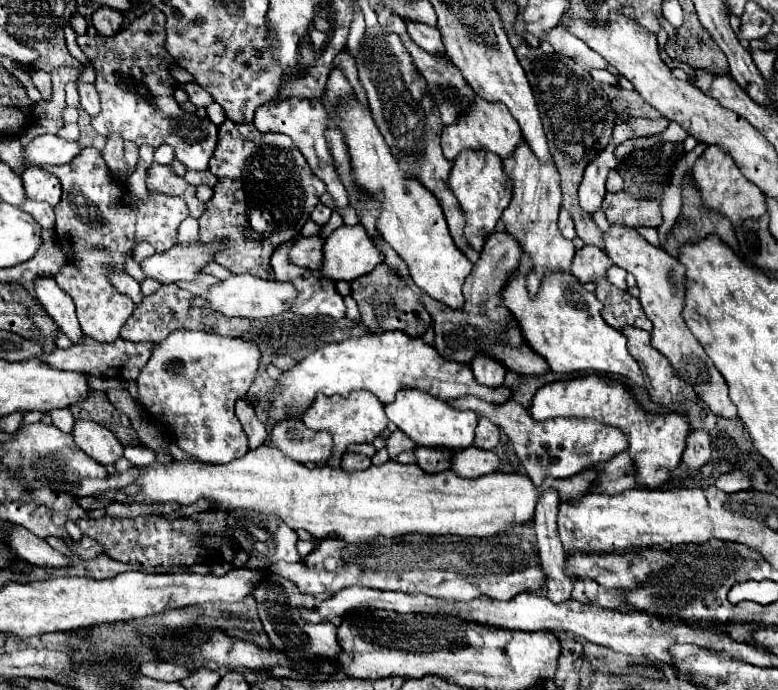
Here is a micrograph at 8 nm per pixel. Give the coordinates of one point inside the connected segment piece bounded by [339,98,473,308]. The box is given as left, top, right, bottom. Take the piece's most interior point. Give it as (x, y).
(411, 220)

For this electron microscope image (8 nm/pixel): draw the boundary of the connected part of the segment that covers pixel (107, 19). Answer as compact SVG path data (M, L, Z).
M99 6L93 12L93 26L95 26L97 34L113 36L123 26L123 12L109 8L109 6Z

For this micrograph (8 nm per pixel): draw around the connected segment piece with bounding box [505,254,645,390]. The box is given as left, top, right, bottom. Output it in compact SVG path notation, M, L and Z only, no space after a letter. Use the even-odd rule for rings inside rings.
M523 254L519 272L505 286L505 306L517 314L521 330L529 336L529 344L549 362L549 368L559 374L583 370L619 374L633 380L639 390L645 390L643 372L627 350L627 338L601 318L603 304L595 294L587 292L573 274L549 274L541 286L541 294L531 300L525 290L525 270L529 270L529 258Z

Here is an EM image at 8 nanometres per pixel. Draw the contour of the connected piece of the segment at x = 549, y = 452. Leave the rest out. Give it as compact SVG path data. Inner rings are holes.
M463 396L449 402L455 410L473 410L479 416L489 418L493 424L503 428L503 432L509 436L509 440L515 444L515 452L521 460L521 464L527 470L527 476L531 482L541 488L545 478L571 478L579 474L589 462L603 462L605 458L613 458L613 454L619 454L627 450L625 436L611 426L605 426L601 422L593 420L573 420L573 418L557 418L549 422L533 422L529 410L525 410L519 402L507 400L503 404L485 402L475 396Z

